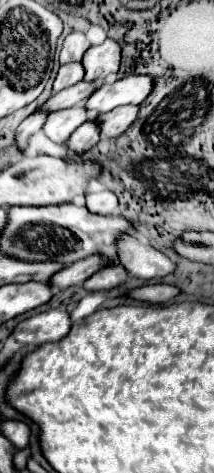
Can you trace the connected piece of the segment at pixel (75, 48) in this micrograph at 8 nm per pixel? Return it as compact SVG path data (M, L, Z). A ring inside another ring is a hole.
M71 32L61 48L59 54L59 62L61 64L69 64L69 62L81 62L81 56L85 54L85 50L89 48L89 40L85 38L83 32Z

